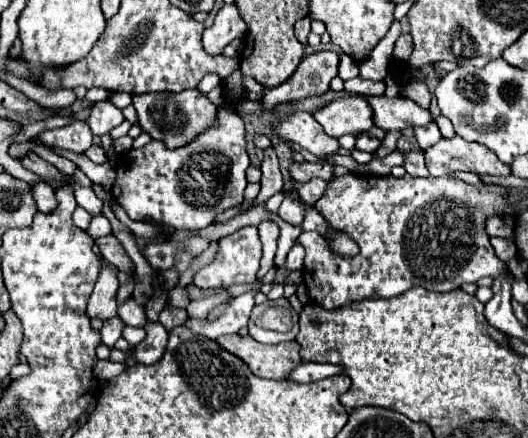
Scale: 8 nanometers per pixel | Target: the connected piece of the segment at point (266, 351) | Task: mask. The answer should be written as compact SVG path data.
M221 335L215 339L215 343L231 355L239 357L253 375L263 379L285 379L287 371L301 363L299 343L295 341L263 345L249 335Z

